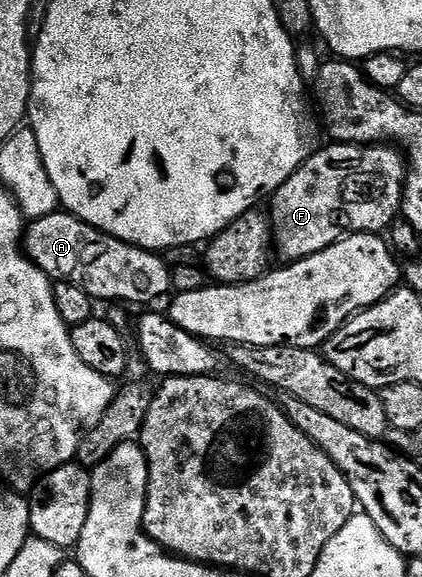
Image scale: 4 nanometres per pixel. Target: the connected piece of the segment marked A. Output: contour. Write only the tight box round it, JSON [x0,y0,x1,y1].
[22,210,173,306]

